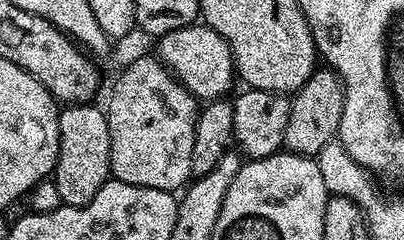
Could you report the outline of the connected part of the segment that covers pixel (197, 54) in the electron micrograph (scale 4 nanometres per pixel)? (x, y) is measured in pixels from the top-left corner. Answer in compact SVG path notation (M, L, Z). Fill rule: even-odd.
M192 25L182 27L158 36L159 52L157 58L176 79L182 83L183 88L199 101L210 101L224 98L234 83L237 83L235 62L231 56L229 45L221 33L206 25Z

